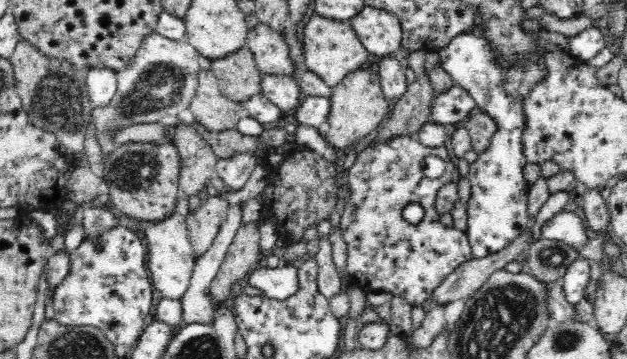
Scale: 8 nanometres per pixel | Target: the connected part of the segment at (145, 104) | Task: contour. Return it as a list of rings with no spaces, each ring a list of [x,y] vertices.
[[[156,30],[150,32],[143,41],[132,61],[124,69],[116,72],[117,90],[114,97],[103,106],[93,106],[90,110],[88,126],[95,129],[94,136],[102,152],[115,148],[115,134],[133,124],[149,124],[165,118],[177,116],[188,108],[196,93],[200,74],[199,53],[185,39],[171,40]]]

